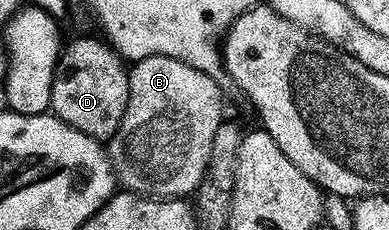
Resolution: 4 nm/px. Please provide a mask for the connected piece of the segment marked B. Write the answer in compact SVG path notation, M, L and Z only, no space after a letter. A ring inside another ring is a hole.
M149 54L145 59L137 59L131 64L128 73L130 93L128 94L126 113L122 113L122 125L118 125L118 129L106 143L108 160L112 163L112 171L116 174L116 182L125 192L147 196L150 199L183 199L196 192L202 177L206 173L206 161L210 161L210 145L214 141L214 133L218 133L218 125L225 118L224 95L220 92L220 87L216 82L217 80L213 76L207 75L205 71L199 71L191 62L184 59L175 59L172 55Z

